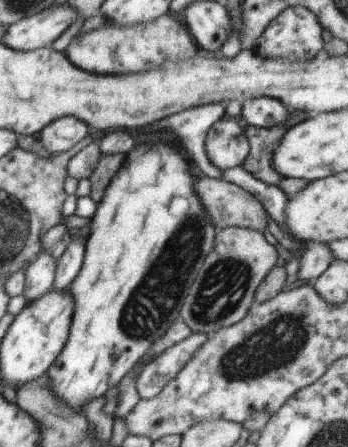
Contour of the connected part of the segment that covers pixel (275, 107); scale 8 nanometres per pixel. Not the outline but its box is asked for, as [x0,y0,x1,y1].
[242,97,289,128]

